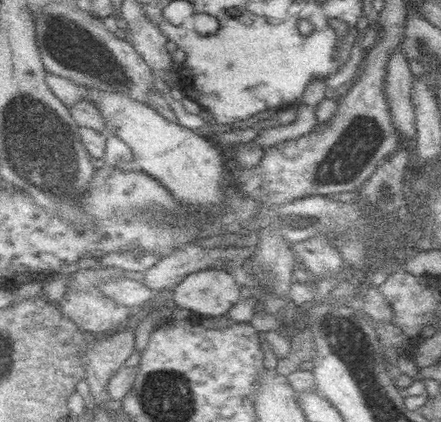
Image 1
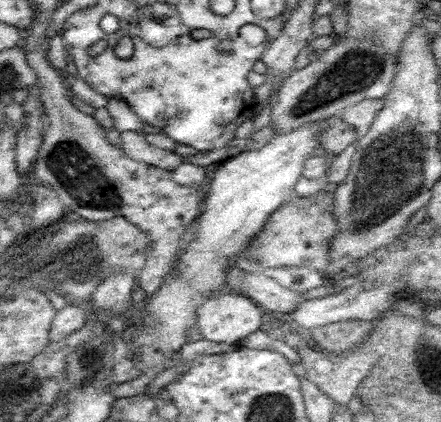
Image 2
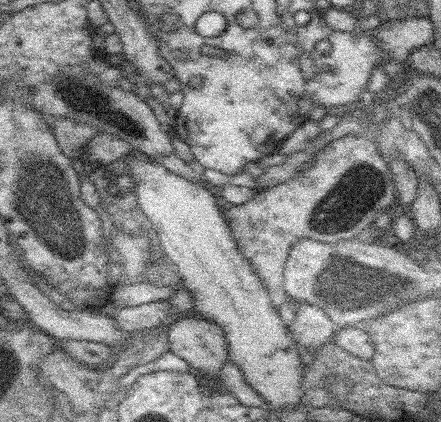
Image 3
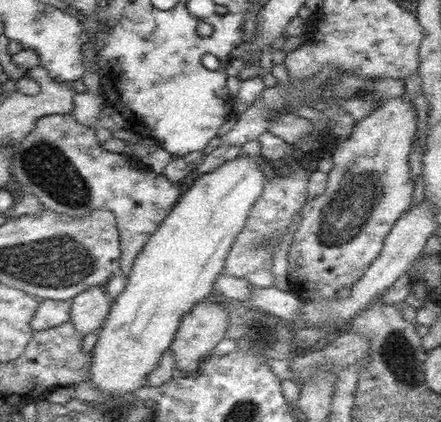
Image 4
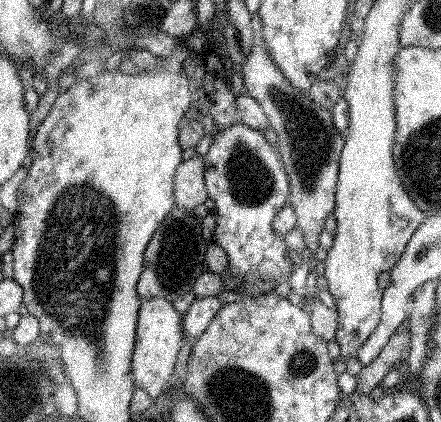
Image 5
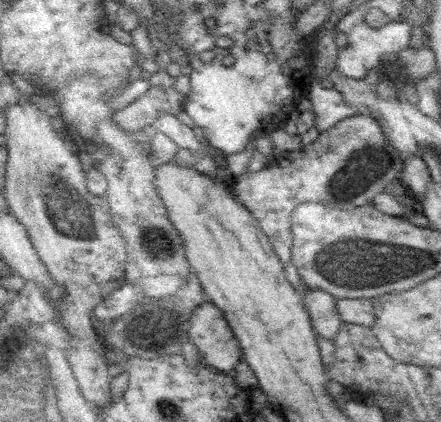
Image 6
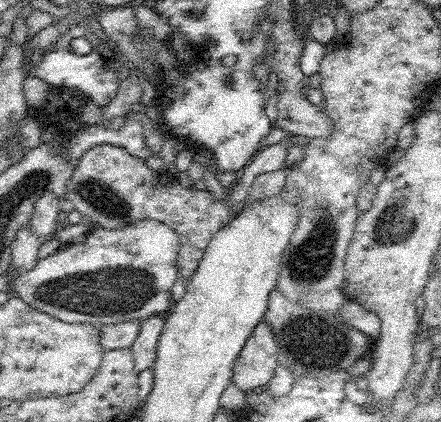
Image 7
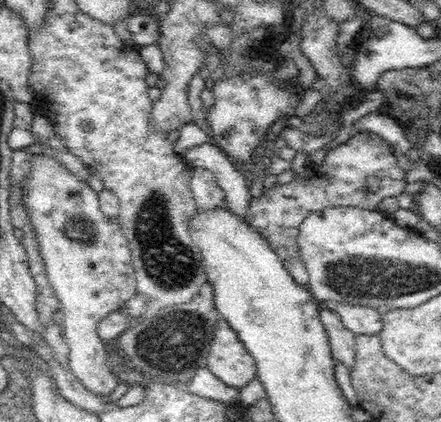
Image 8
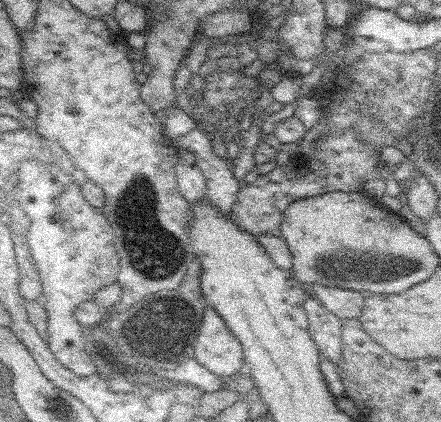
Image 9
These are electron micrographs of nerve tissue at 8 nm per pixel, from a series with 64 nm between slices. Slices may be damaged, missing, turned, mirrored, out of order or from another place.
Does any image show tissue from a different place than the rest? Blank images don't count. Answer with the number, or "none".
5

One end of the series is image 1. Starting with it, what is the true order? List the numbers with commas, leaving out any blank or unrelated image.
1, 2, 3, 4, 6, 7, 8, 9

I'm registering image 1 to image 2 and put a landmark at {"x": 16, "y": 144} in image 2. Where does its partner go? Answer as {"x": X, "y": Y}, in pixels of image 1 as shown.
{"x": 415, "y": 117}

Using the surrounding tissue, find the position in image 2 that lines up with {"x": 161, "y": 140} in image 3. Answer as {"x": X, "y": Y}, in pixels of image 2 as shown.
{"x": 270, "y": 119}

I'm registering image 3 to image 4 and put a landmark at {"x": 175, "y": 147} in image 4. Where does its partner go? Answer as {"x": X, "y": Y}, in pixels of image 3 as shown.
{"x": 230, "y": 166}

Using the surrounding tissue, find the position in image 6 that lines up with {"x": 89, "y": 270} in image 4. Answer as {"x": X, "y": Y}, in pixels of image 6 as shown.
{"x": 323, "y": 269}

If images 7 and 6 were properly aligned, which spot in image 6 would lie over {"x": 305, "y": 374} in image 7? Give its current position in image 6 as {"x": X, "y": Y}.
{"x": 167, "y": 359}

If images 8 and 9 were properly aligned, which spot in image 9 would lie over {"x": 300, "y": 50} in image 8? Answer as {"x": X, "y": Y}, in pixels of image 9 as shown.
{"x": 287, "y": 36}

